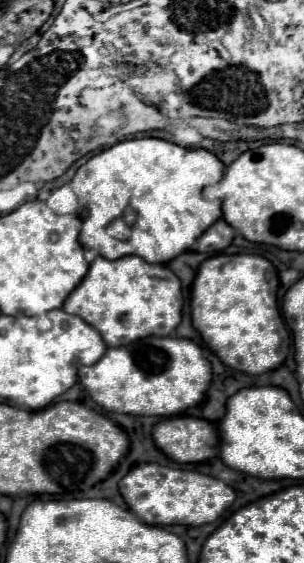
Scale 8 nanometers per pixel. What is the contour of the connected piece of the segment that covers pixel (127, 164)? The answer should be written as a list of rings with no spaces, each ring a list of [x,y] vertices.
[[[156,137],[128,139],[112,145],[90,157],[78,167],[70,181],[78,195],[78,217],[82,219],[80,243],[84,249],[96,249],[106,259],[120,259],[124,255],[138,255],[148,263],[168,263],[180,253],[188,251],[196,239],[222,217],[222,203],[208,201],[202,195],[206,185],[218,183],[224,177],[224,163],[206,149],[186,149]]]

